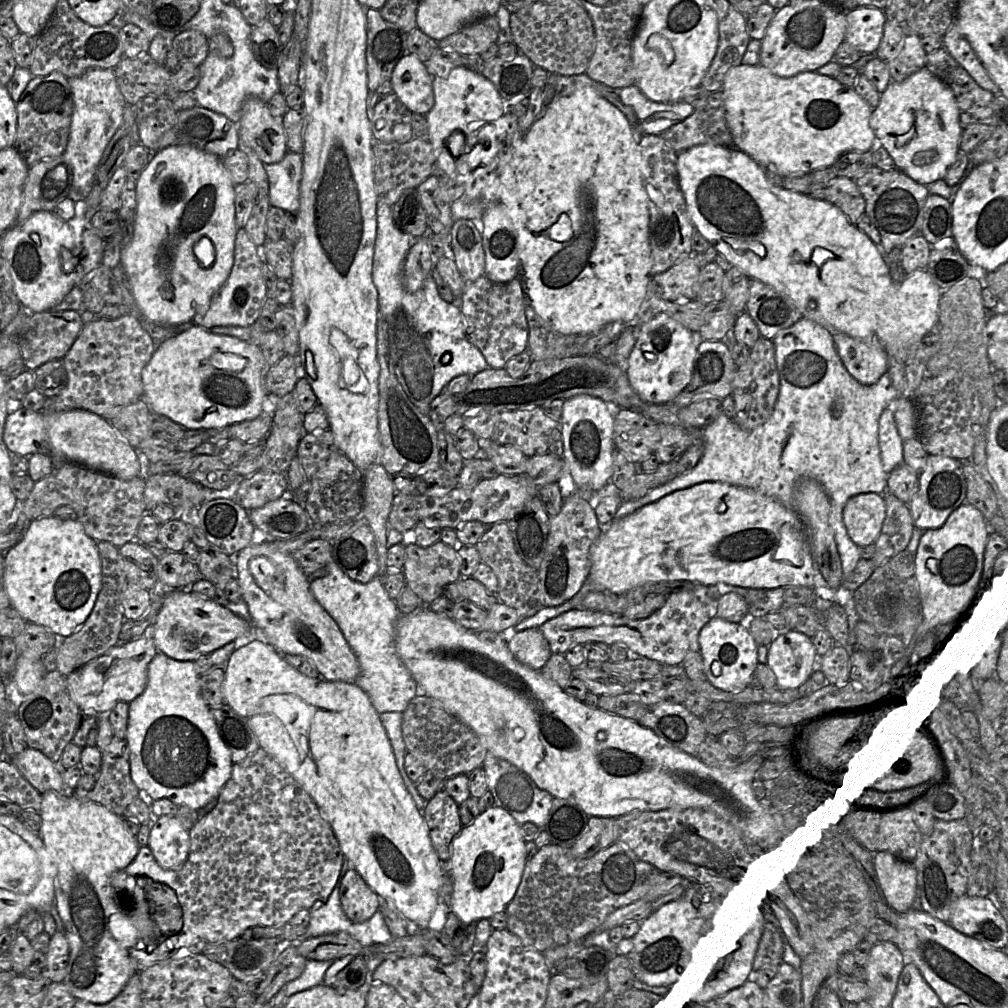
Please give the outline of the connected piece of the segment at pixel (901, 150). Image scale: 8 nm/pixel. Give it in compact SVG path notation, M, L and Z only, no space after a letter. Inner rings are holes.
M921 68L903 81L891 81L880 94L869 125L876 139L893 158L896 168L924 186L943 180L960 152L960 109L948 85Z

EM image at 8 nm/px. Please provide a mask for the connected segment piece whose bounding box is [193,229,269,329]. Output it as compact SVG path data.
M238 229L234 264L226 282L213 294L209 307L200 310L193 322L203 328L218 326L251 327L258 319L264 301L269 297L262 271L261 248L249 238L245 229Z

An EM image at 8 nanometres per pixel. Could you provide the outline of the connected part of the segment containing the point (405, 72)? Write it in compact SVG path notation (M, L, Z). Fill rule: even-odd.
M407 54L396 64L390 82L393 93L410 112L426 115L434 105L433 78L424 62Z

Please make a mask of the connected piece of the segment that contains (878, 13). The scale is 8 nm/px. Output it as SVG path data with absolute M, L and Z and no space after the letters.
M856 7L846 12L845 40L861 53L875 53L883 36L885 12L874 7Z

